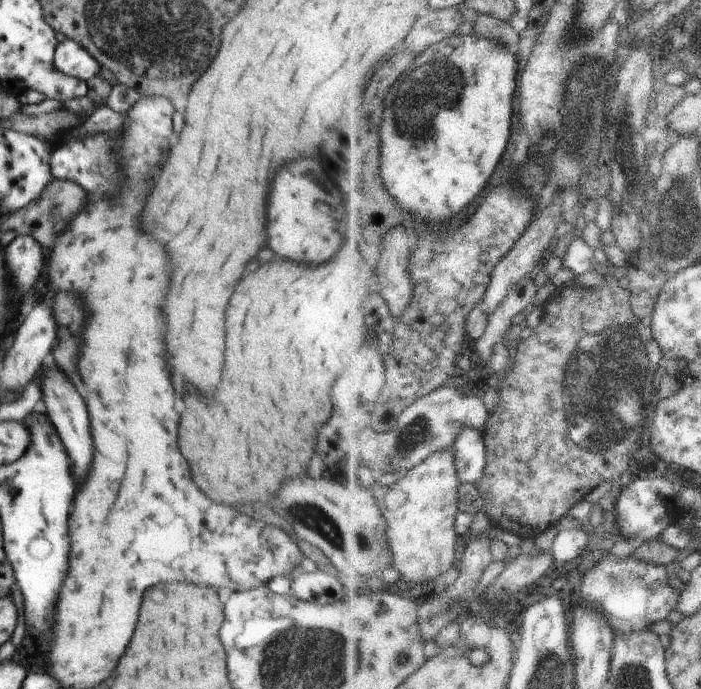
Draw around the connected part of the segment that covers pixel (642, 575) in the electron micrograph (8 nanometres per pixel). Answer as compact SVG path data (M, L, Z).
M607 556L586 574L580 606L594 605L595 609L602 609L616 629L616 638L620 635L631 637L632 633L647 631L654 622L666 620L674 610L678 610L681 596L679 590L670 586L668 574L671 572L670 566Z

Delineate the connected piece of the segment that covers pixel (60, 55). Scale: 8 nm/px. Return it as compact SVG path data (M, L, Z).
M74 39L57 44L53 63L56 69L74 80L88 81L102 70L101 64Z

